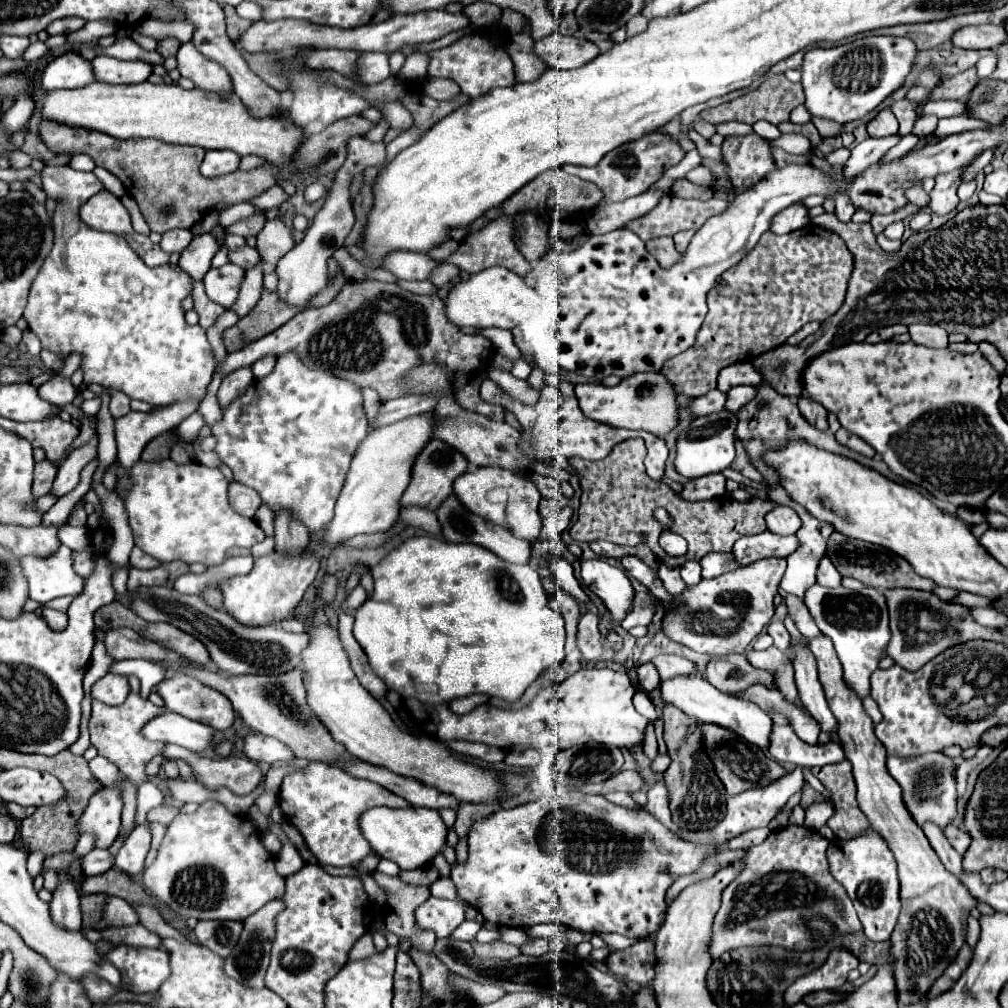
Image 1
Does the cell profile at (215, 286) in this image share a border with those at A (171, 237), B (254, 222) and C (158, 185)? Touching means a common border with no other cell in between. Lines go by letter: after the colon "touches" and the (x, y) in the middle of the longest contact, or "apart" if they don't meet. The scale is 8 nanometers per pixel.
A: apart
B: apart
C: apart

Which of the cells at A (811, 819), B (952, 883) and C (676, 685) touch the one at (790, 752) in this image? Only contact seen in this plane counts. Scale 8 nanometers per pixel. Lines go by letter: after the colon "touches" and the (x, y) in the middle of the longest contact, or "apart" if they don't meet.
A: apart
B: touches (843, 751)
C: touches (770, 730)

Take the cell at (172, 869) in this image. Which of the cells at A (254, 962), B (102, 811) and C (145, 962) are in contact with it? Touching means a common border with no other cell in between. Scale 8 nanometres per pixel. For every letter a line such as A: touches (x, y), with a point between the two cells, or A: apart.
A: touches (262, 907)
B: apart
C: apart

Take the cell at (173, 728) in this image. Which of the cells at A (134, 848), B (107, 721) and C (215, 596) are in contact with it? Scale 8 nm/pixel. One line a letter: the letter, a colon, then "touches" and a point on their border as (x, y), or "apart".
A: apart
B: touches (145, 725)
C: apart

